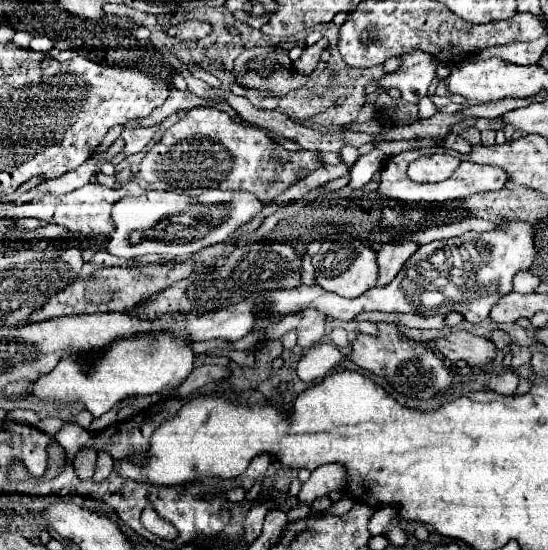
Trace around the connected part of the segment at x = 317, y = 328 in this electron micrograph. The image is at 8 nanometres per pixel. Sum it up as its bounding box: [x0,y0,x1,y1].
[297,310,325,348]

